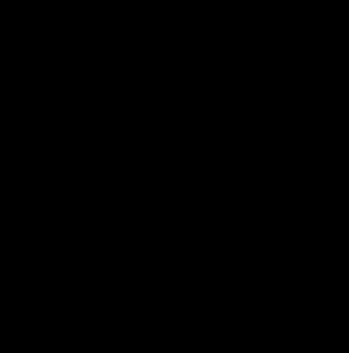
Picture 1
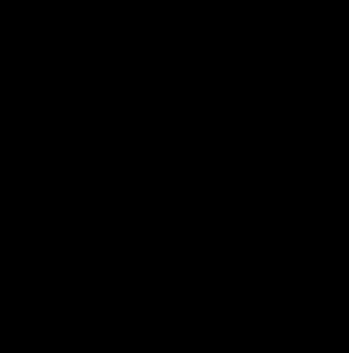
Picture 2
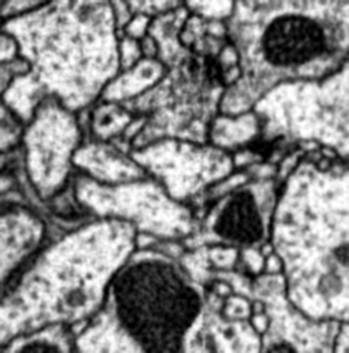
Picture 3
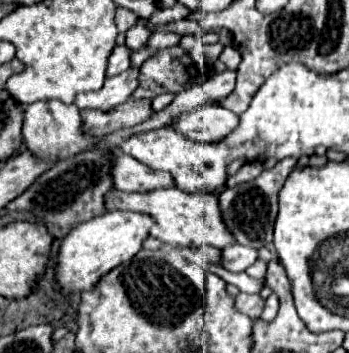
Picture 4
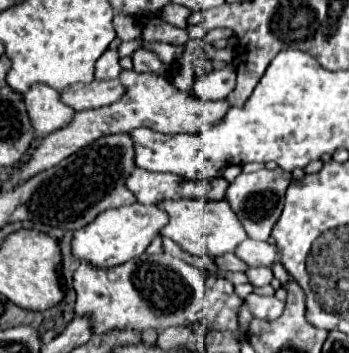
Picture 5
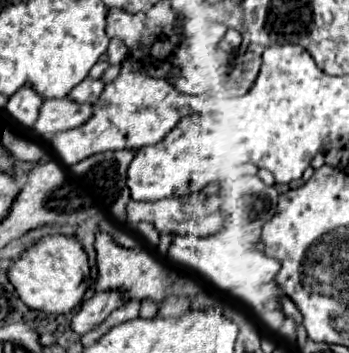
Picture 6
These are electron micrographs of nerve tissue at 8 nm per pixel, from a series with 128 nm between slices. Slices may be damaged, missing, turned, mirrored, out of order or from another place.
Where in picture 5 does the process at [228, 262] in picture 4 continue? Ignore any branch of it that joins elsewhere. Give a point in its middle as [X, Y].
[256, 254]

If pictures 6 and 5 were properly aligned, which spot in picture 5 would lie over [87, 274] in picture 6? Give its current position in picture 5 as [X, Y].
[77, 280]

